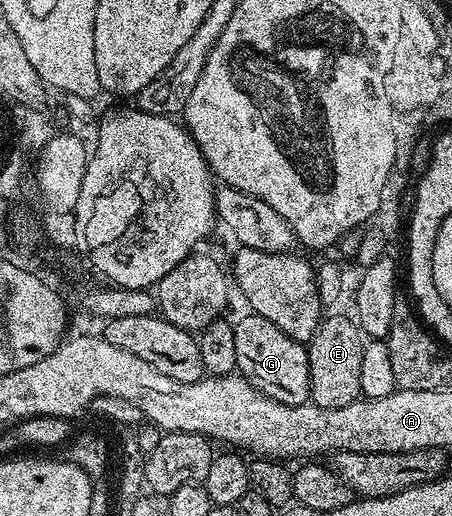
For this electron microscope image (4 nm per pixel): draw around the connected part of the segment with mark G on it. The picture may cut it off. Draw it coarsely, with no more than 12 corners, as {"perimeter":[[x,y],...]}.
{"perimeter":[[254,313],[234,320],[237,371],[285,405],[311,398],[306,346]]}

